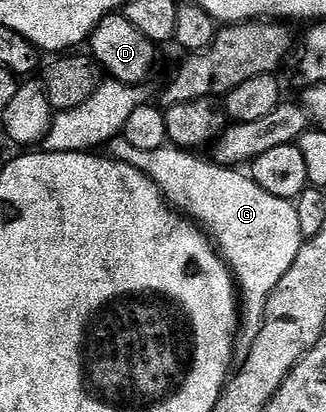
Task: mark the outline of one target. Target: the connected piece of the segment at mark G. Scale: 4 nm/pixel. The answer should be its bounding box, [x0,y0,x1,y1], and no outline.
[40,78,303,349]

